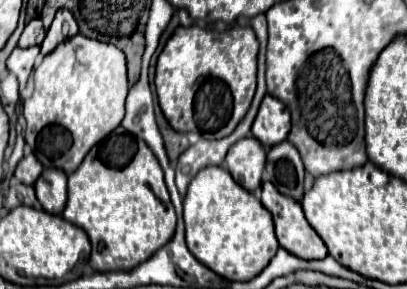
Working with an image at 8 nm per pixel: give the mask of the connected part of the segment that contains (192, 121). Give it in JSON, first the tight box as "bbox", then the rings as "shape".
{"bbox":[154,25,258,139],"shape":[[[198,25],[178,27],[158,55],[154,79],[158,103],[172,129],[198,131],[204,139],[230,135],[248,111],[256,91],[258,47],[252,27],[234,27],[222,35]]]}

